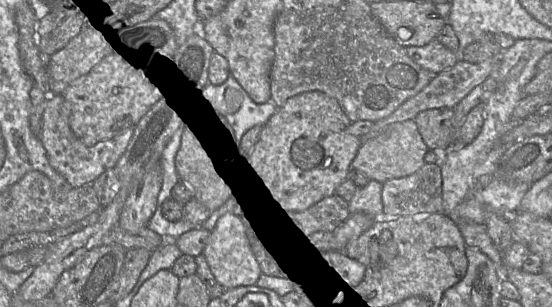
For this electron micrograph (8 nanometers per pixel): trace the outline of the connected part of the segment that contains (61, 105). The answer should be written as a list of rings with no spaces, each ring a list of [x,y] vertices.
[[[51,94],[48,96],[42,115],[39,138],[46,150],[51,167],[62,175],[72,188],[92,185],[106,170],[115,168],[134,134],[134,127],[127,128],[112,139],[87,146],[71,130],[69,116],[70,105],[62,95]]]

